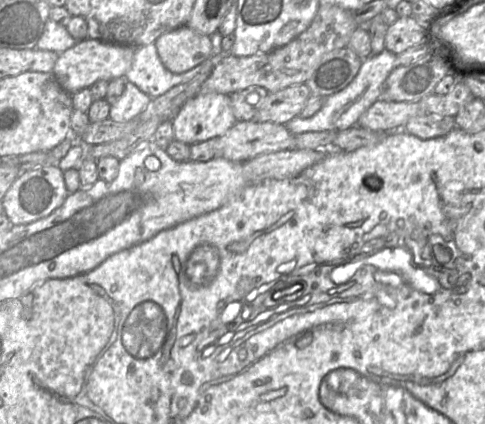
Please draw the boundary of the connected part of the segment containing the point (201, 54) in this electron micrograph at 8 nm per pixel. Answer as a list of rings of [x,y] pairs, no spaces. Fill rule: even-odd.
[[[187,25],[163,33],[154,44],[162,64],[174,74],[187,72],[212,56],[210,36]]]

